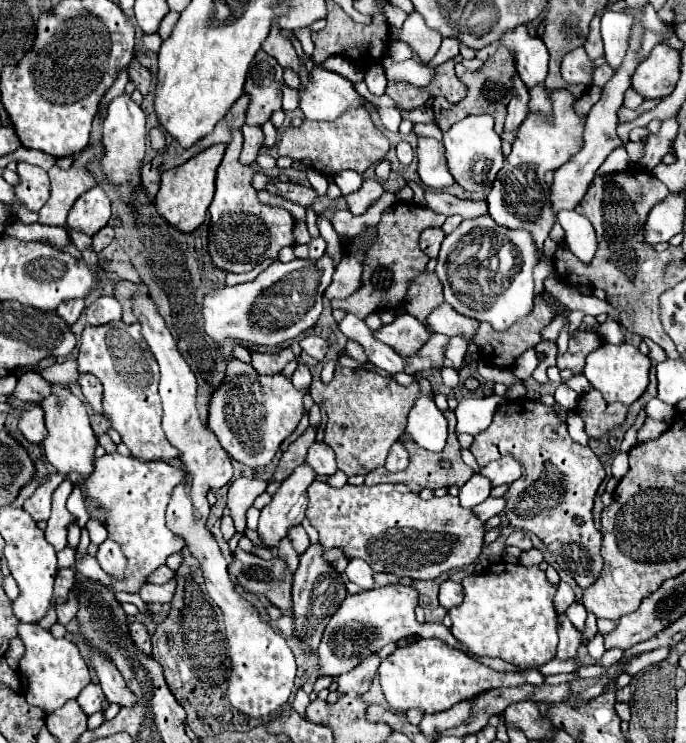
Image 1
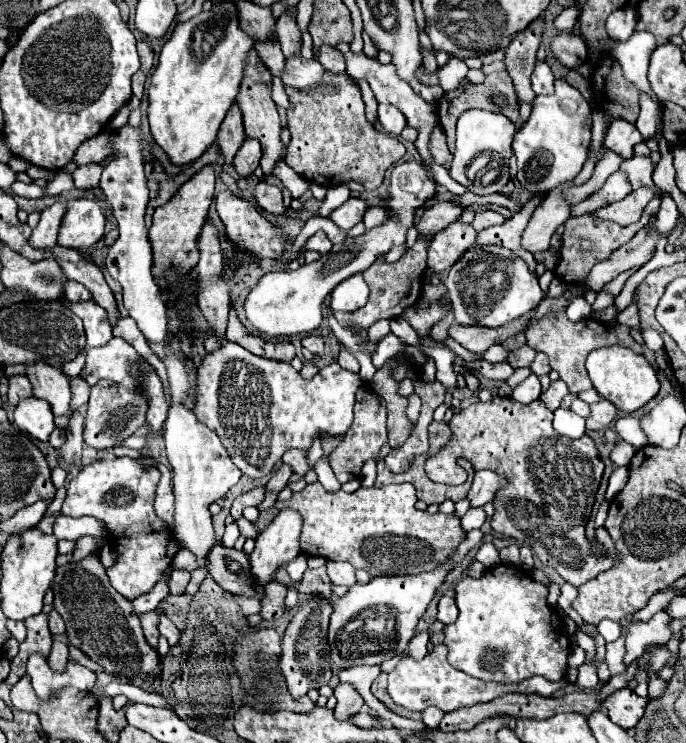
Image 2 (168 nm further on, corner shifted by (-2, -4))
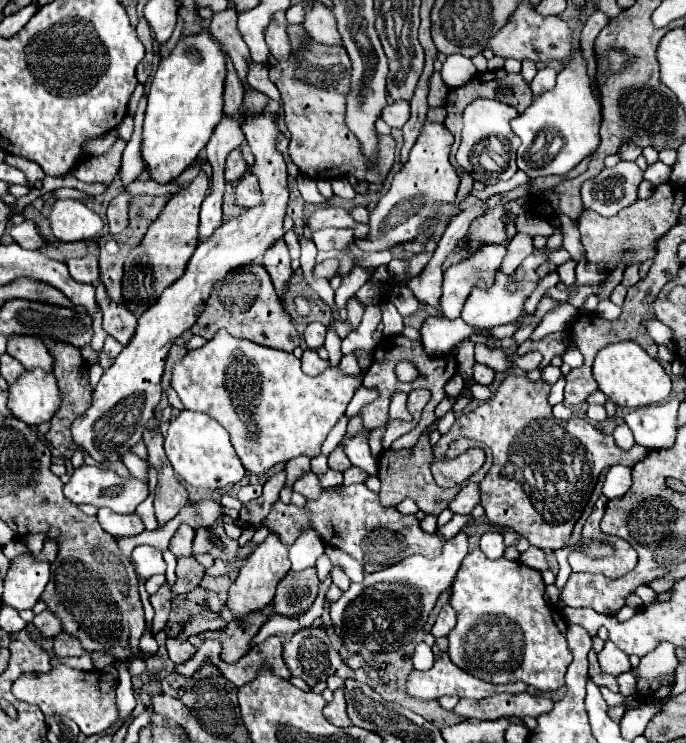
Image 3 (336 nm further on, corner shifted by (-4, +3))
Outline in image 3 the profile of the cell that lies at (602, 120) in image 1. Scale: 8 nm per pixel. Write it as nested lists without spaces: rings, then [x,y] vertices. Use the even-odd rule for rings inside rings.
[[[517,234],[509,246],[507,246],[507,254],[499,266],[501,272],[507,272],[507,276],[511,276],[511,272],[515,272],[515,268],[533,252],[533,238],[527,234]]]

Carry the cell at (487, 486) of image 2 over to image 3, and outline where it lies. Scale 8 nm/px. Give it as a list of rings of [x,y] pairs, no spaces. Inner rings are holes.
[[[467,484],[449,504],[447,510],[453,514],[471,514],[473,506],[479,502],[479,486],[477,484]]]

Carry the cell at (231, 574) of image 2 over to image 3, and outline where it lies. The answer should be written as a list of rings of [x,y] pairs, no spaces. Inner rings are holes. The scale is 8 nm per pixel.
[[[215,522],[207,528],[197,528],[195,530],[195,540],[193,540],[193,554],[211,554],[215,560],[225,560],[233,562],[237,556],[239,544],[237,540],[227,538],[223,530],[223,522]]]

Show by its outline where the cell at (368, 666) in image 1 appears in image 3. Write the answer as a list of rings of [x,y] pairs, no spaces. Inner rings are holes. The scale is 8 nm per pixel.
[[[343,688],[333,692],[333,700],[327,704],[327,708],[323,708],[323,714],[327,716],[327,720],[331,720],[331,724],[335,726],[351,726],[351,720],[347,718],[347,710],[345,710],[345,696],[343,696]]]

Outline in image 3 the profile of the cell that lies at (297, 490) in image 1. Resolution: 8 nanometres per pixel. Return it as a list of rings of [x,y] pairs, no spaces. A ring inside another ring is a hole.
[[[269,534],[265,542],[261,542],[255,552],[245,558],[237,580],[231,584],[229,592],[227,592],[227,608],[233,612],[237,622],[243,622],[245,616],[263,610],[265,606],[269,606],[273,602],[275,596],[275,586],[279,584],[279,580],[289,572],[291,562],[289,562],[289,548],[279,540],[277,534]]]

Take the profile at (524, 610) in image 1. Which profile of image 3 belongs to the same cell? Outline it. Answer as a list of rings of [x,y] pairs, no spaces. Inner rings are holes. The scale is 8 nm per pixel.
[[[481,548],[469,552],[451,586],[451,606],[457,612],[457,626],[451,630],[449,638],[449,658],[455,666],[471,672],[475,678],[487,680],[491,684],[525,682],[539,692],[553,692],[565,684],[565,672],[571,664],[571,652],[567,648],[565,632],[567,622],[559,610],[549,606],[543,598],[545,582],[539,570],[525,566],[523,562],[497,558],[487,558]]]

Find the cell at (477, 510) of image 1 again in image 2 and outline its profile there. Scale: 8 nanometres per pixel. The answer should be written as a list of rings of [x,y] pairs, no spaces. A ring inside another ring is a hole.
[[[473,507],[469,509],[463,517],[461,517],[461,527],[465,531],[471,531],[471,529],[481,529],[487,521],[487,513],[481,509],[481,507]]]

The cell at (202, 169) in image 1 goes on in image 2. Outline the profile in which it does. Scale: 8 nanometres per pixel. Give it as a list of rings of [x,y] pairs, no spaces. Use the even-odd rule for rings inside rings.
[[[205,165],[201,171],[197,171],[187,183],[179,187],[179,191],[153,213],[153,225],[149,229],[149,241],[153,247],[153,275],[161,291],[167,287],[163,273],[169,265],[177,267],[179,271],[191,271],[199,261],[199,249],[197,239],[201,233],[201,227],[207,221],[207,211],[215,193],[215,181],[217,171],[213,165]]]

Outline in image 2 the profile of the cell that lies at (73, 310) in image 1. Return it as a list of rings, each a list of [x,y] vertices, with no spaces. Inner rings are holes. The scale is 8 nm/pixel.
[[[69,281],[65,283],[65,299],[69,303],[81,303],[81,301],[89,301],[91,293],[77,281]]]

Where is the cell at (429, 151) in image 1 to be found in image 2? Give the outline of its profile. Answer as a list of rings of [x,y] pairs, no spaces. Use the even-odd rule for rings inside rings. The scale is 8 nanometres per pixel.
[[[339,43],[337,49],[343,51],[343,55],[345,55],[345,61],[347,61],[347,75],[353,77],[353,79],[365,79],[365,81],[369,81],[369,85],[371,85],[371,89],[373,89],[377,101],[379,101],[379,103],[397,105],[397,109],[403,111],[403,115],[405,115],[405,119],[407,119],[407,125],[411,125],[411,127],[415,127],[415,129],[419,131],[419,137],[417,137],[417,141],[415,141],[415,147],[417,147],[421,159],[425,161],[425,165],[429,167],[429,175],[435,179],[435,183],[441,185],[441,187],[445,187],[445,189],[447,189],[449,193],[453,193],[453,195],[463,195],[467,189],[465,189],[463,185],[459,185],[457,181],[453,181],[453,179],[449,177],[447,169],[445,169],[443,165],[435,163],[435,159],[433,159],[433,155],[431,155],[431,151],[429,151],[431,133],[433,133],[433,129],[439,125],[439,123],[437,123],[439,119],[437,119],[435,105],[425,103],[425,101],[409,87],[409,83],[405,83],[405,79],[401,79],[401,77],[397,75],[397,67],[393,67],[393,63],[381,65],[377,59],[369,59],[369,57],[363,55],[363,53],[361,53],[361,55],[355,55],[355,53],[349,51],[349,45],[347,45],[347,43]]]

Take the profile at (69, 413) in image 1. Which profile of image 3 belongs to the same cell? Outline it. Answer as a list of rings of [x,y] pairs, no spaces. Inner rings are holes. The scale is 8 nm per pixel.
[[[11,336],[11,340],[7,340],[7,354],[17,358],[27,370],[53,370],[53,358],[37,336]]]

